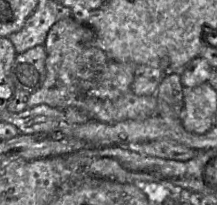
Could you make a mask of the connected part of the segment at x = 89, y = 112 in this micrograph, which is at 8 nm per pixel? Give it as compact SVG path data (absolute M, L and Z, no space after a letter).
M72 17L54 23L44 43L46 51L46 77L42 86L29 94L27 107L40 104L64 110L75 107L88 119L113 123L124 120L144 120L157 115L155 95L137 96L131 90L138 65L119 63L109 58L96 46L93 29Z

